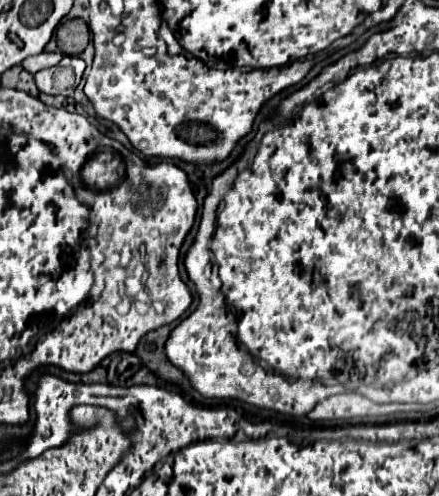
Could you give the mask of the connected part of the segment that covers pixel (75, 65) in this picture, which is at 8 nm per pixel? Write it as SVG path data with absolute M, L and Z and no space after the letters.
M63 55L59 65L37 71L35 83L41 93L69 97L69 95L73 95L79 79L83 77L83 71L85 71L85 61L81 57Z

